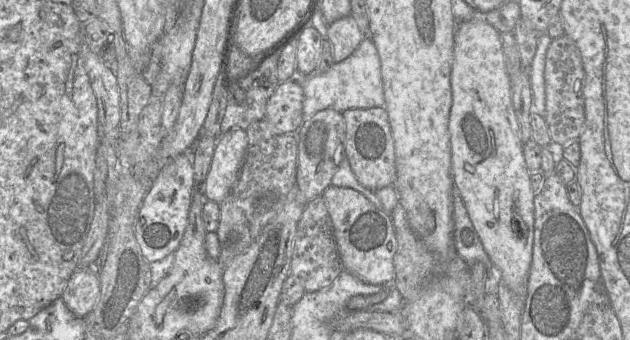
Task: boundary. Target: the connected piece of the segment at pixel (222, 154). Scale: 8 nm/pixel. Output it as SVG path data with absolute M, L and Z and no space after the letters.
M234 127L221 133L204 182L204 197L220 204L237 182L248 146L244 129Z

